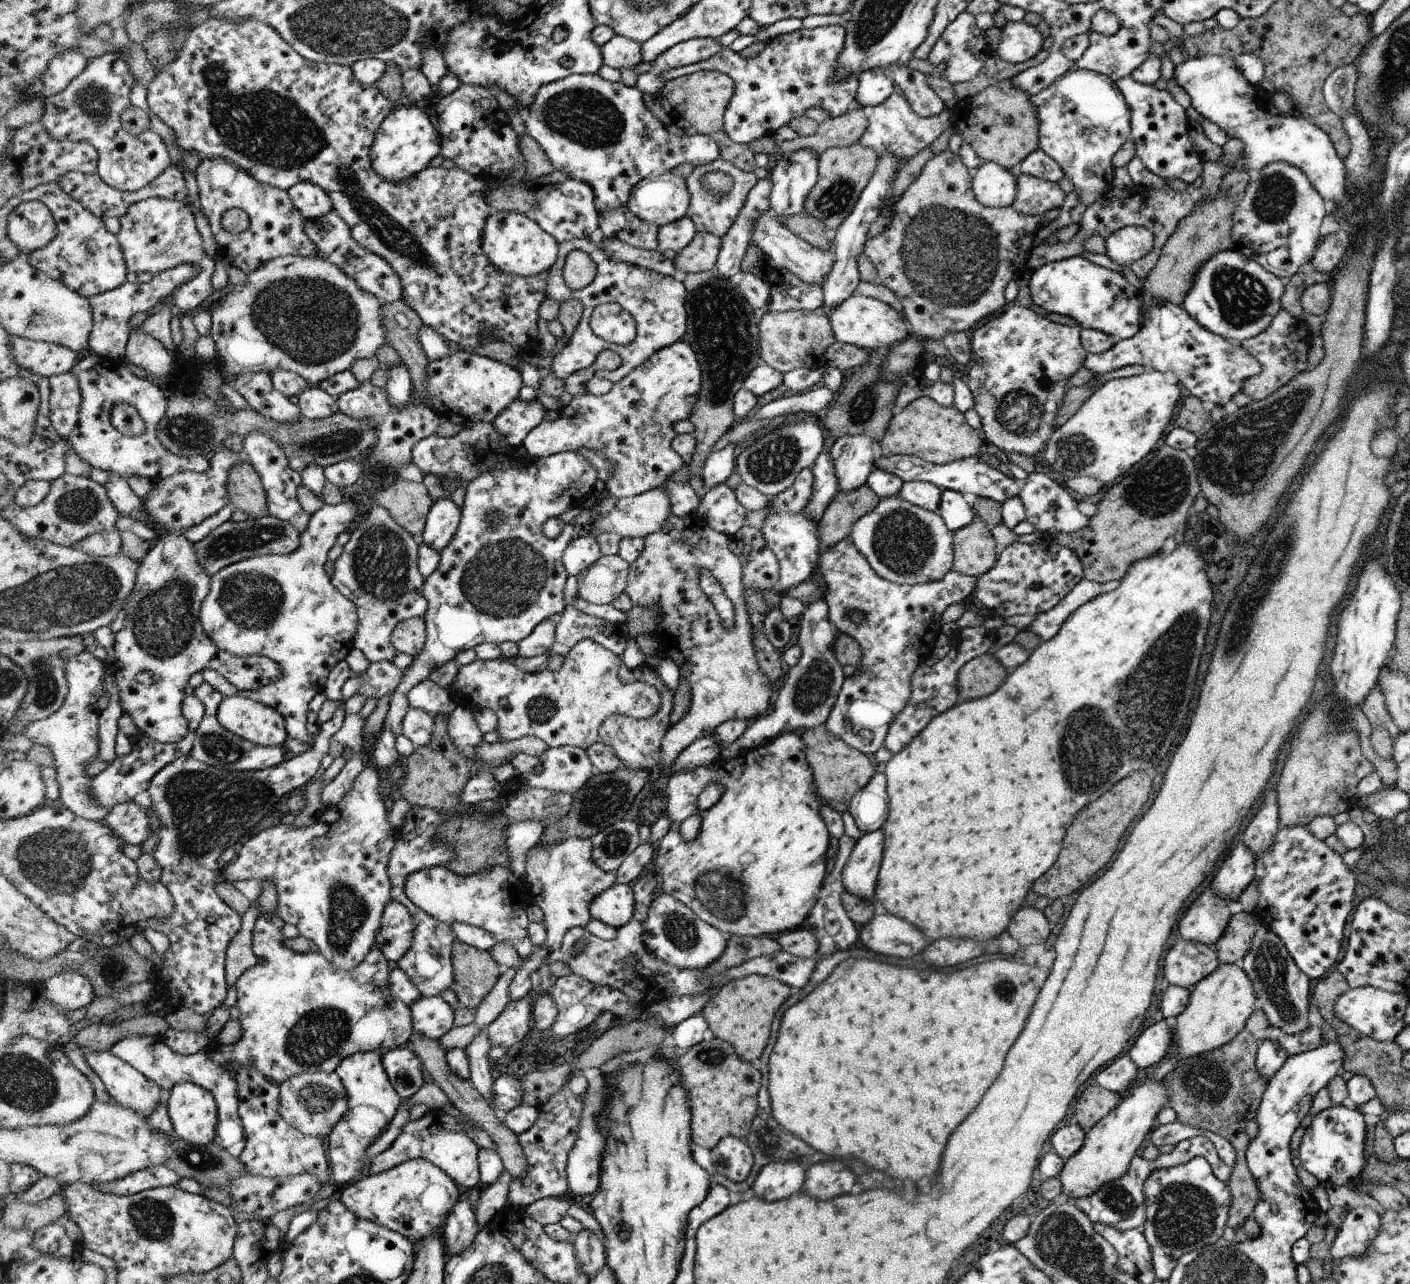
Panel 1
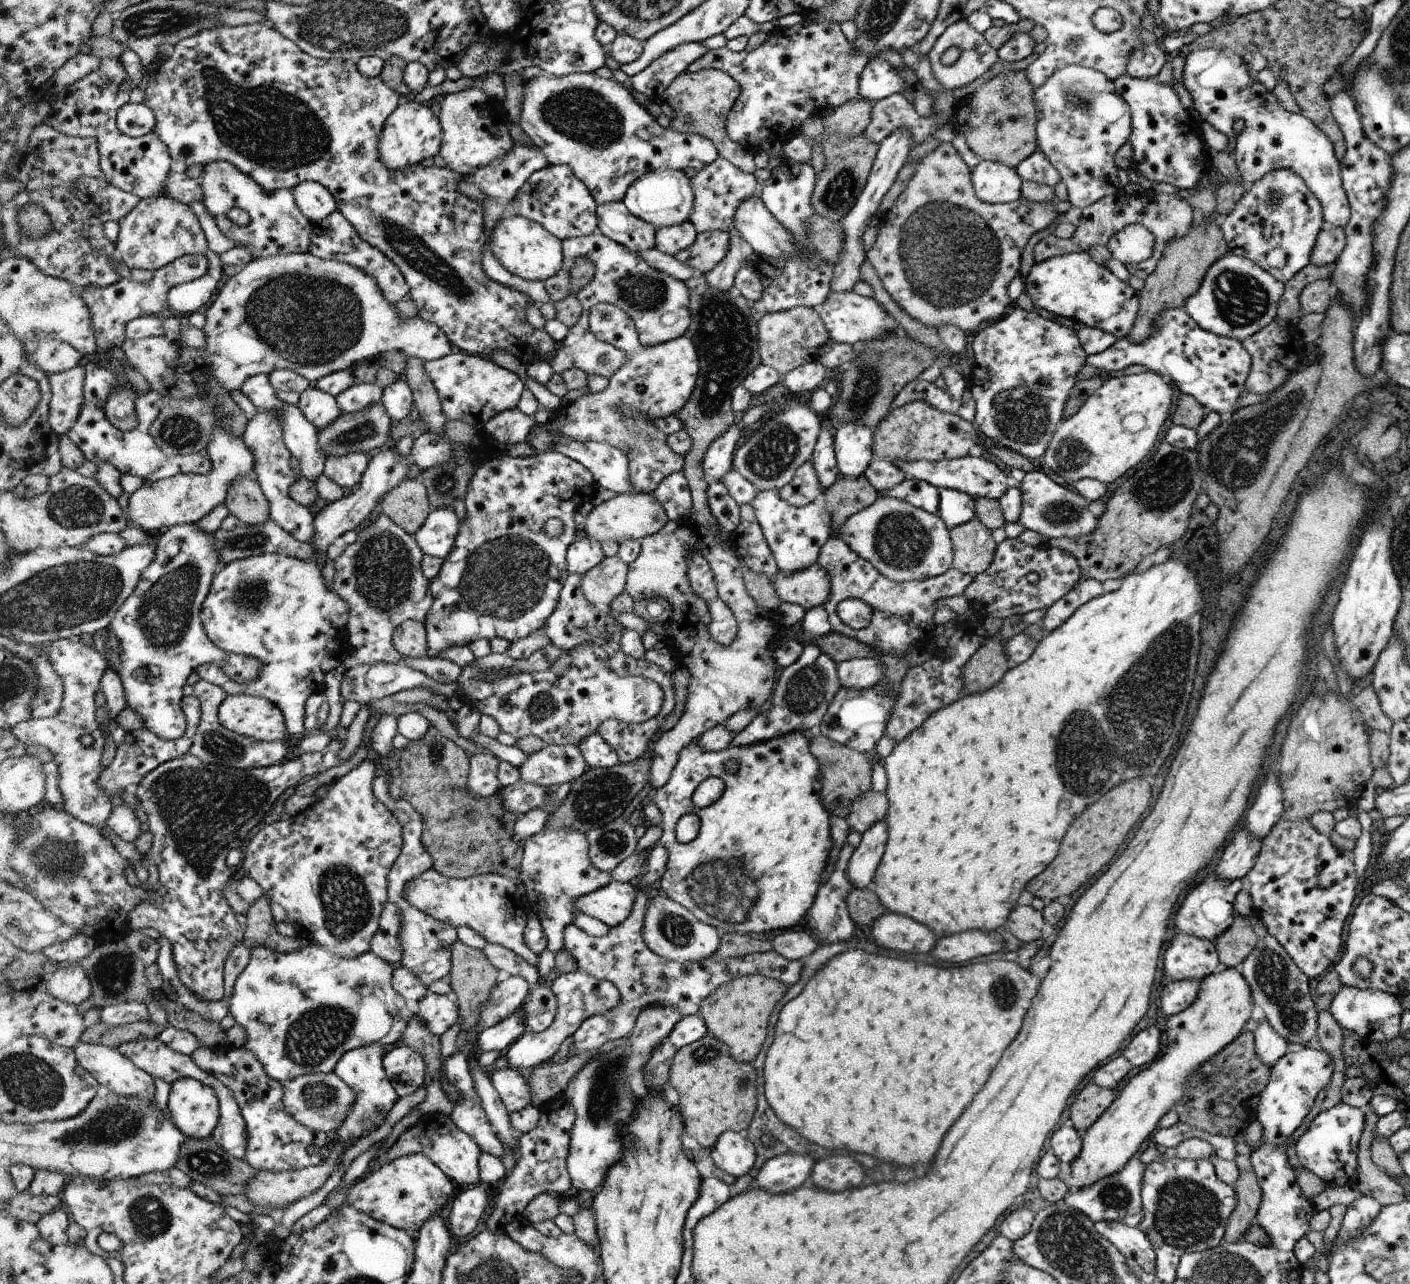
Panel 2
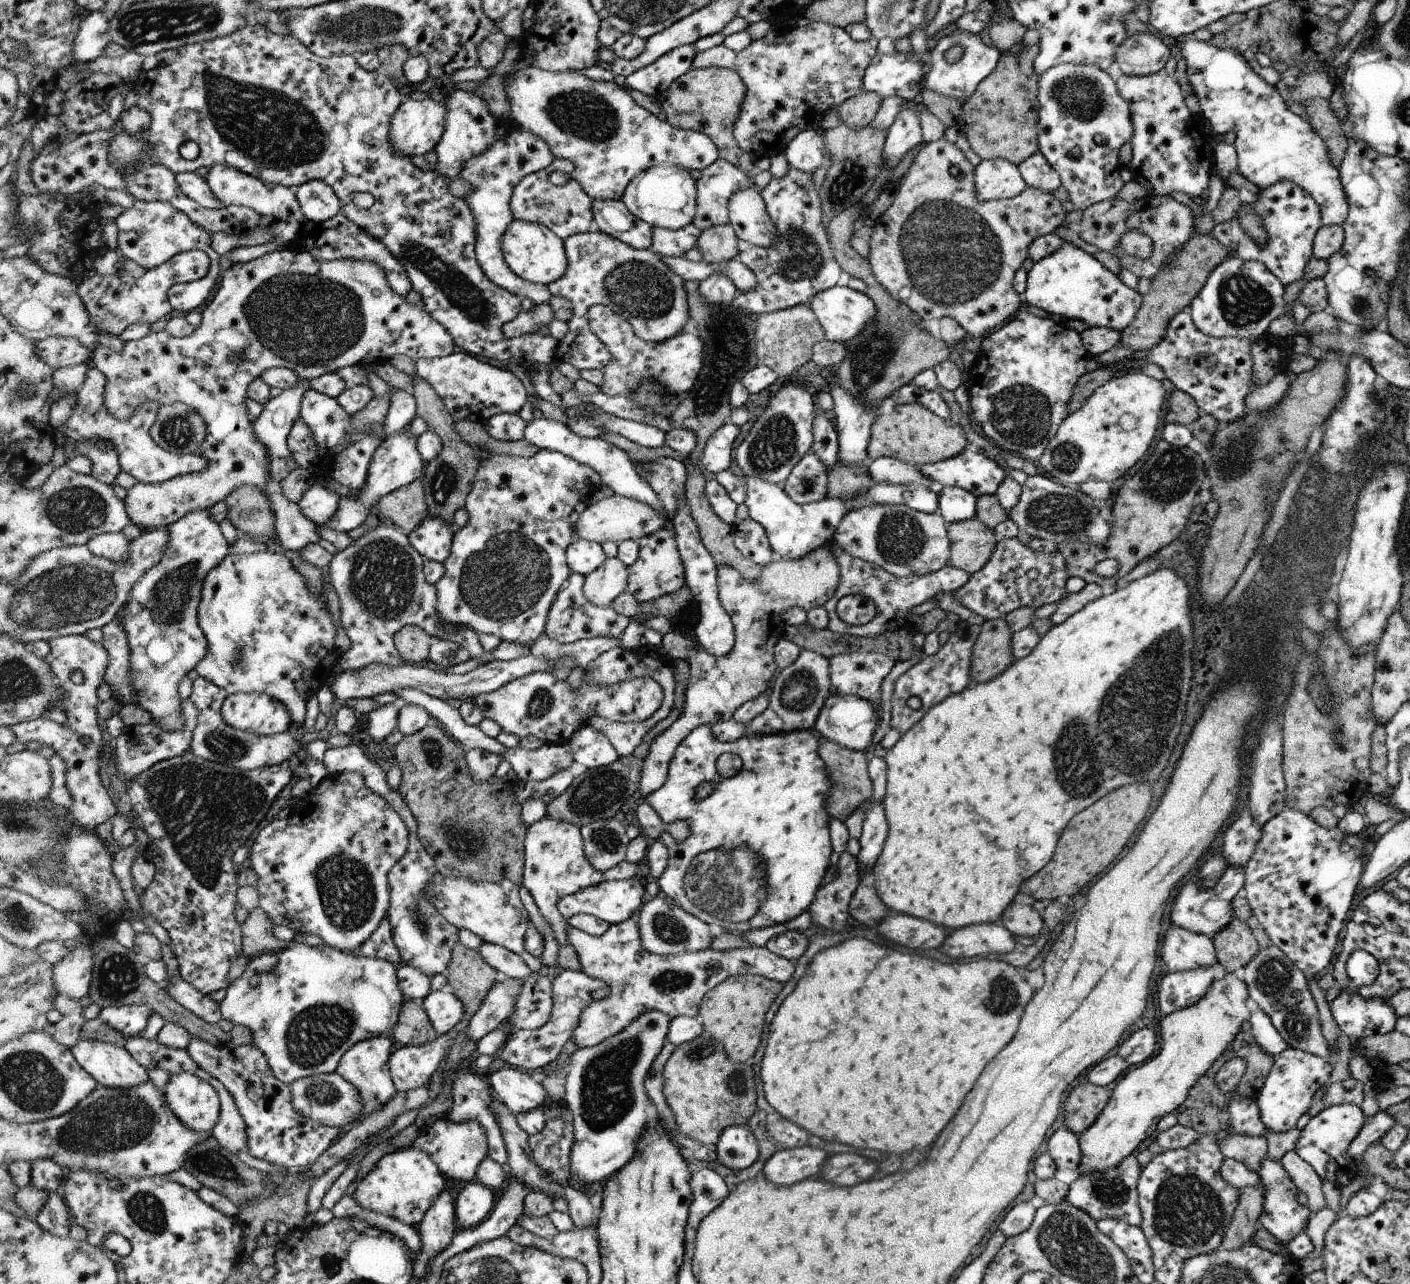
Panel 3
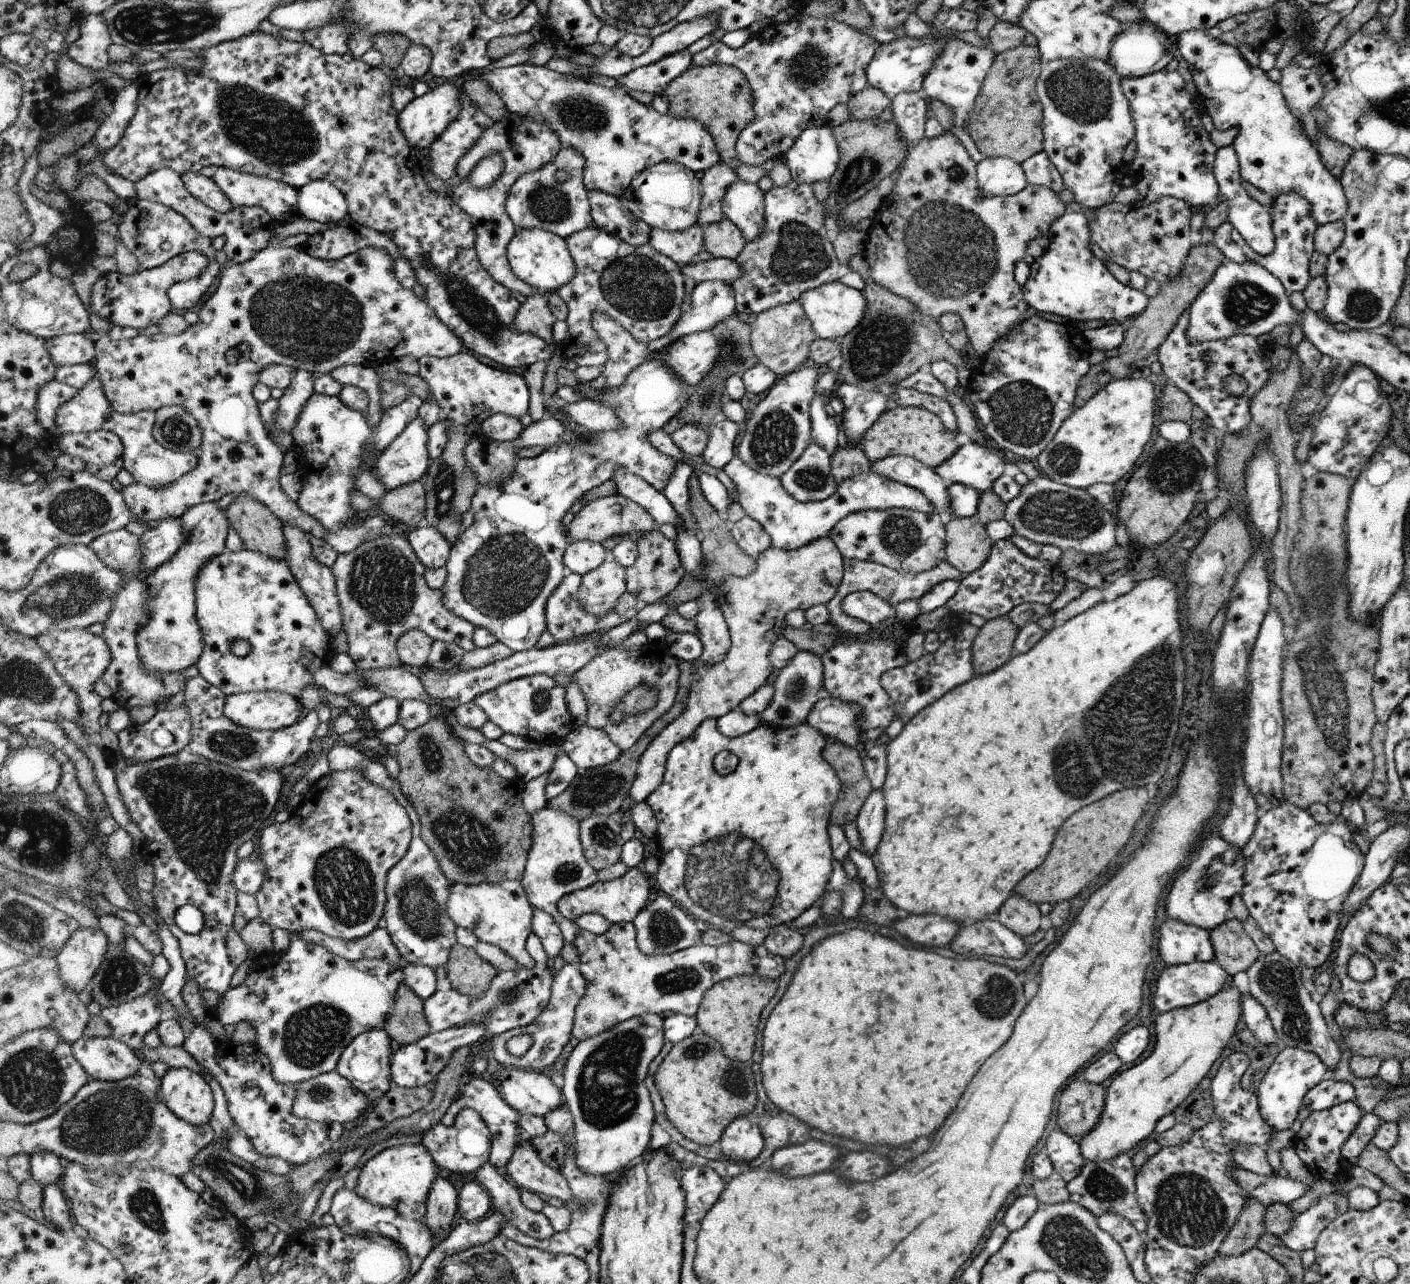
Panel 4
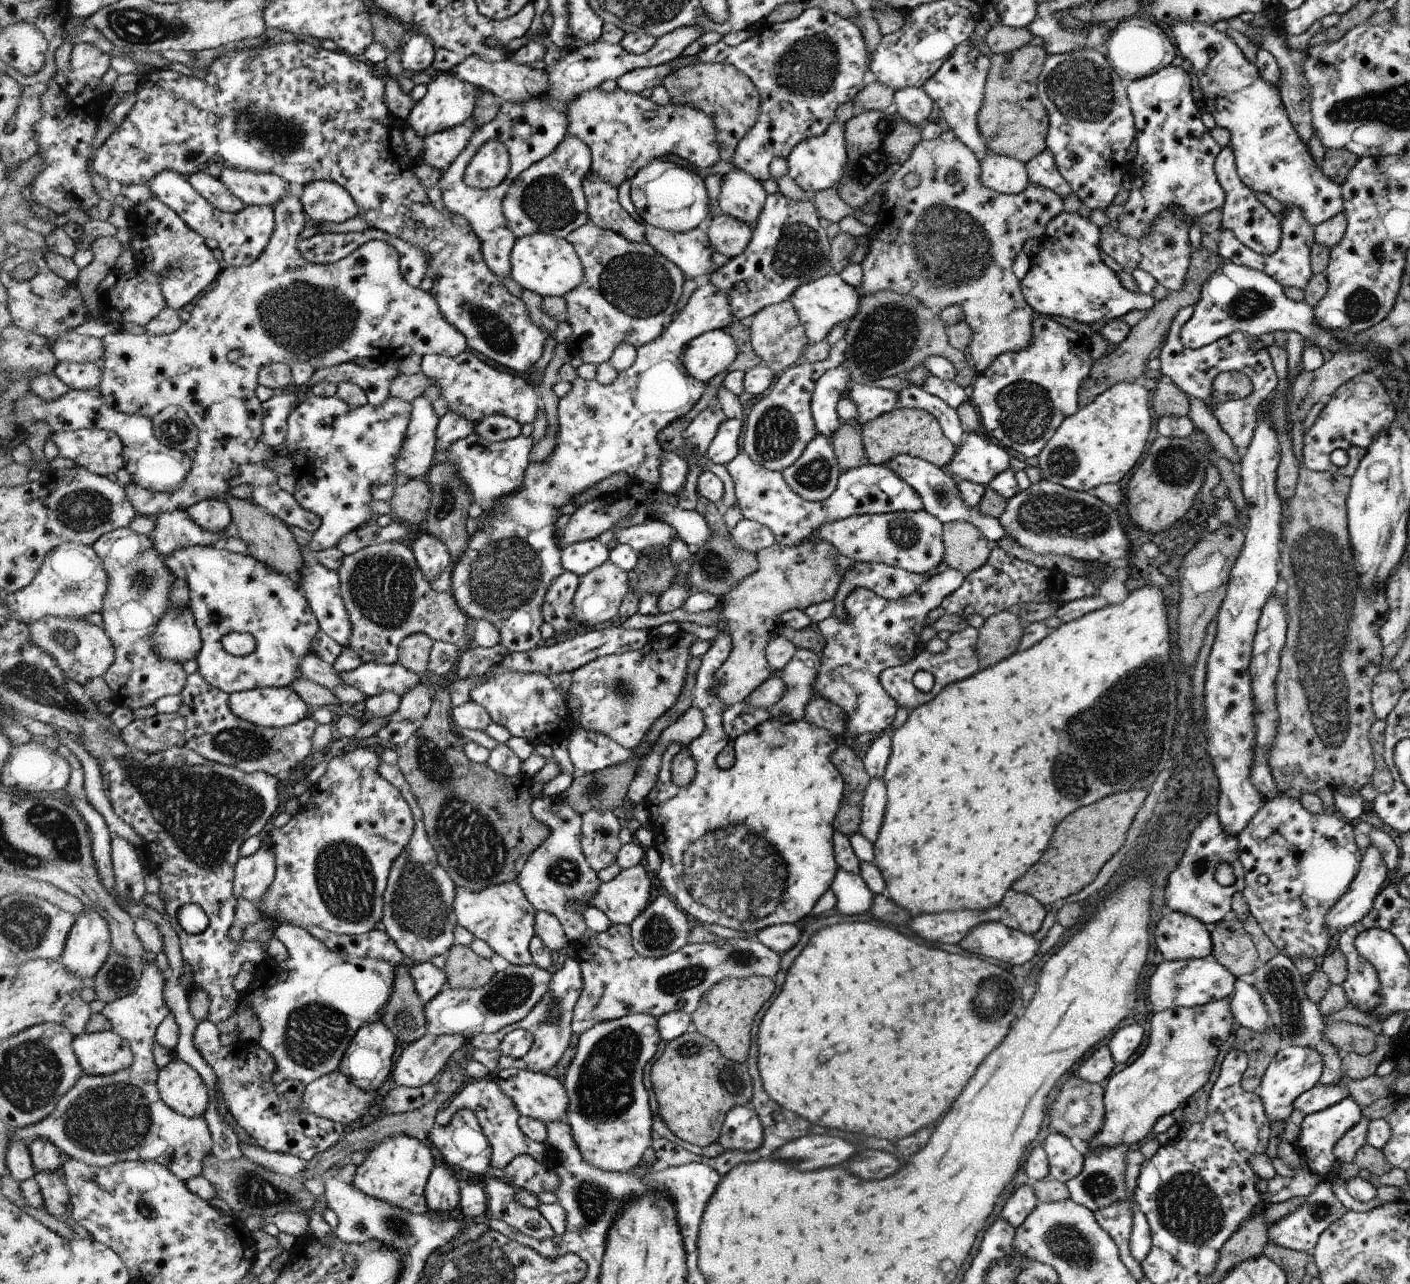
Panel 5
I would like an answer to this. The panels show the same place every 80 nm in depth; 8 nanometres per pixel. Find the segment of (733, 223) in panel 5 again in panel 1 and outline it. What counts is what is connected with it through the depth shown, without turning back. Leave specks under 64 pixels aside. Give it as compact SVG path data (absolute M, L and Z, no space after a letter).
M697 233L688 247L672 260L677 271L687 275L709 271L717 264L722 240L710 233Z

